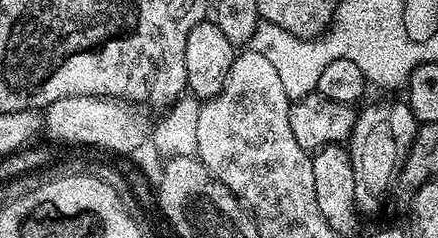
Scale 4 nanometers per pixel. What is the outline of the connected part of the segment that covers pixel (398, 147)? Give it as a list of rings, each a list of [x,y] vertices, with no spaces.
[[[378,101],[359,112],[354,130],[348,138],[352,179],[356,179],[356,207],[359,214],[378,213],[395,196],[395,185],[406,156],[413,145],[420,122],[414,118],[409,104],[402,101]]]

